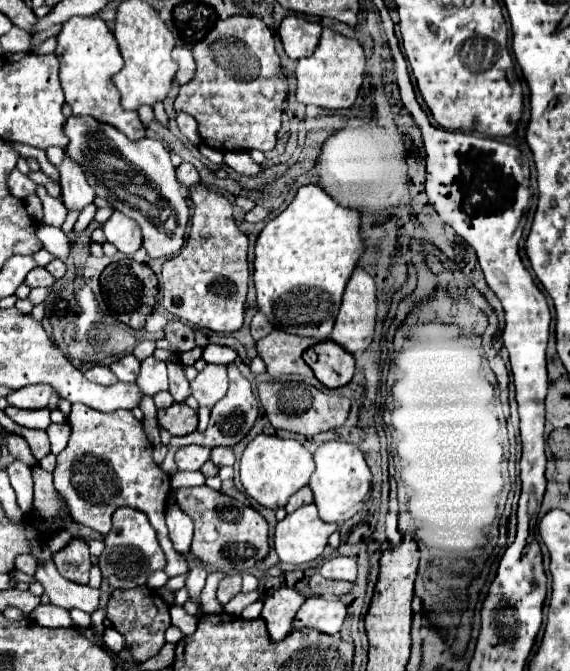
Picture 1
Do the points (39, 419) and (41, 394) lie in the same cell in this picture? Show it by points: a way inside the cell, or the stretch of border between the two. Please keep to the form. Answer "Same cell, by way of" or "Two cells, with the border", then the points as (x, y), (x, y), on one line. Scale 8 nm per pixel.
Two cells, with the border (9, 405), (17, 408), (22, 408), (23, 410), (40, 410), (41, 408), (48, 408)

